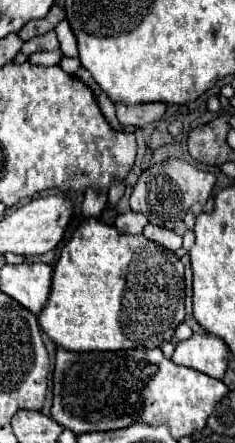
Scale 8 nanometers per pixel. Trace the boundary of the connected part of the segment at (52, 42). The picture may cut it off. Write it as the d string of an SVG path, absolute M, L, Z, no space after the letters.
M54 31L40 35L40 37L34 37L32 41L26 41L22 45L24 55L32 55L32 53L38 53L38 51L54 51L54 49L58 49L58 39L56 39Z

